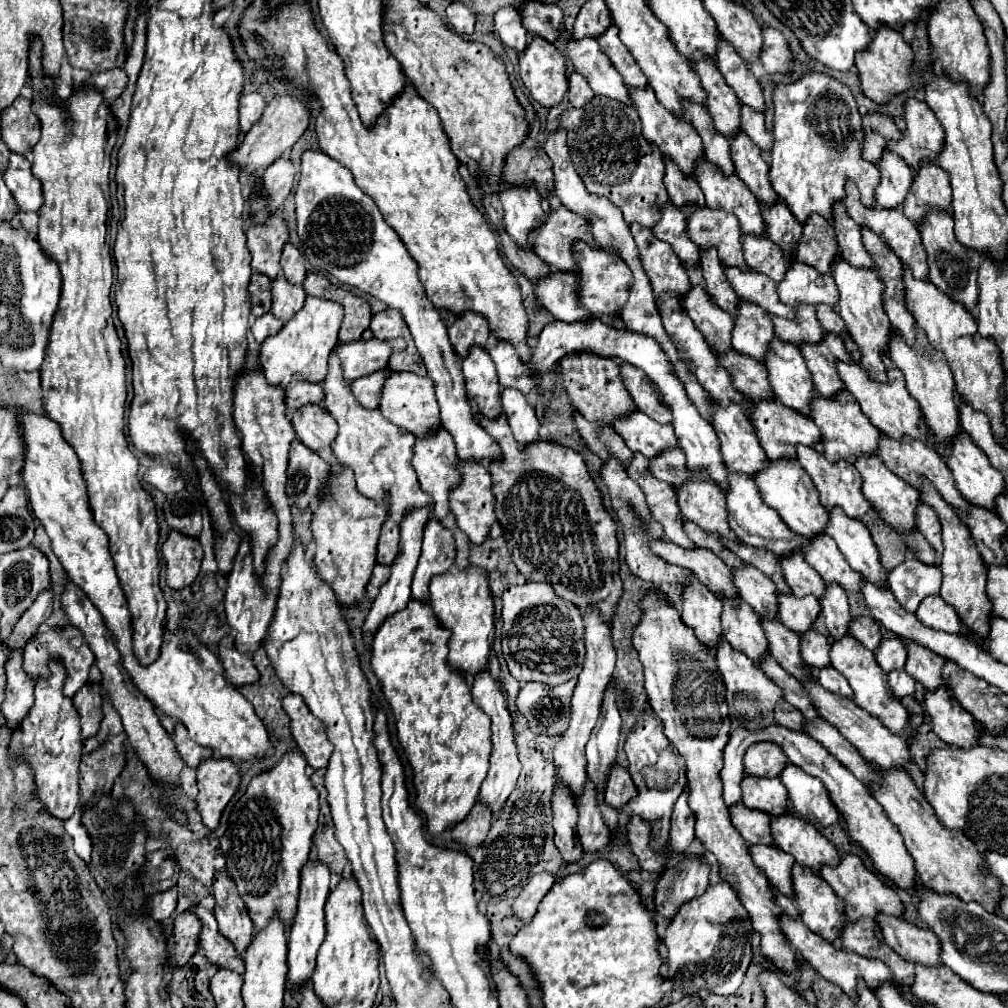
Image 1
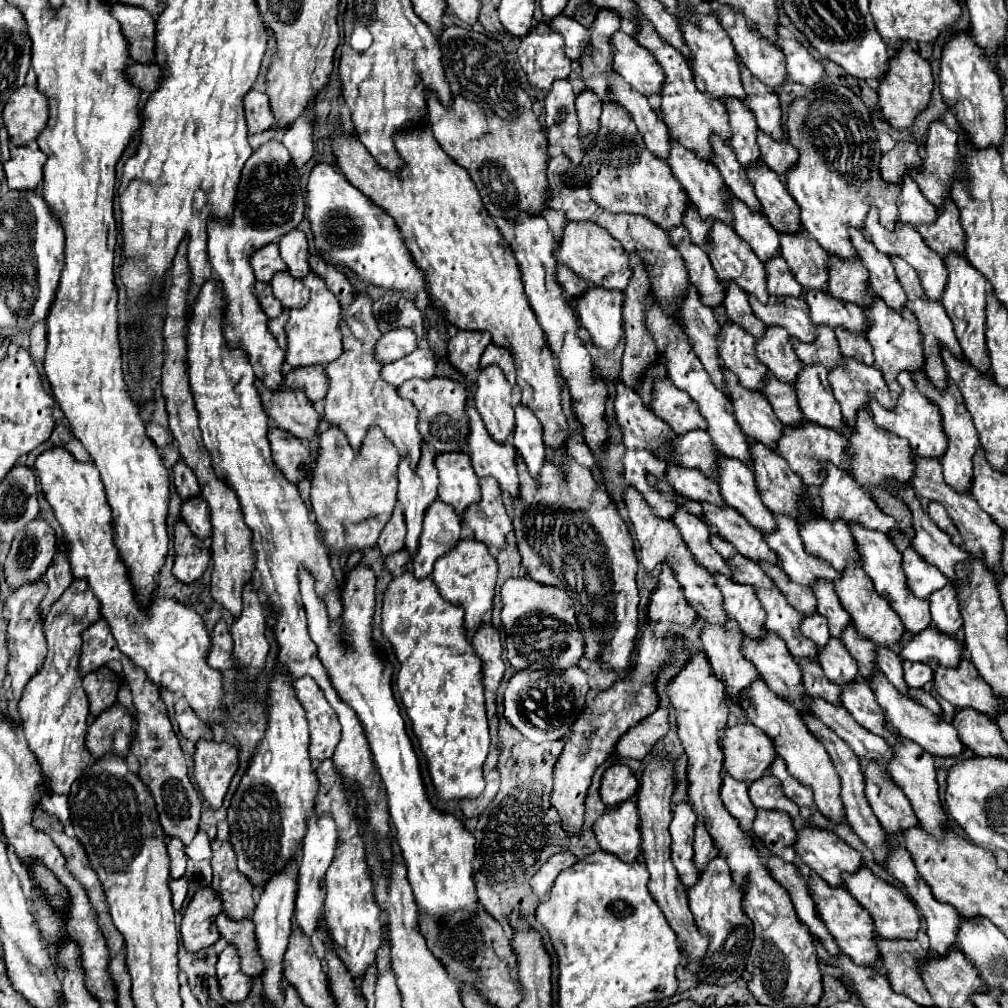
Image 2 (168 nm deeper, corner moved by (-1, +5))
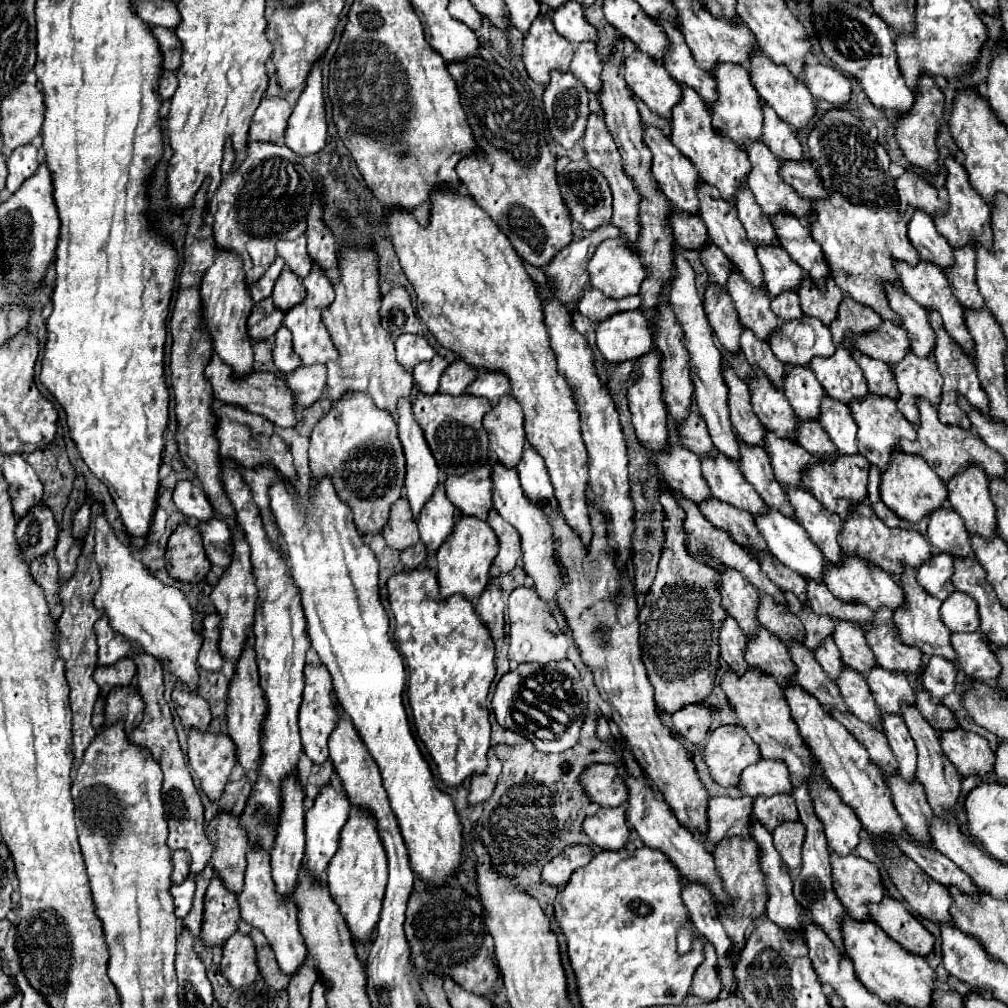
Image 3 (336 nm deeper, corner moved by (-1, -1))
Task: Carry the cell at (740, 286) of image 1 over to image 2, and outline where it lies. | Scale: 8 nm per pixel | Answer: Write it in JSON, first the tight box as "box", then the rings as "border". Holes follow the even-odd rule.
{"box":[749,297,815,343],"border":[[[749,297],[749,303],[753,307],[753,313],[765,323],[765,327],[777,325],[787,329],[787,333],[803,343],[815,341],[815,325],[809,317],[809,307],[803,299],[793,297],[775,297],[775,303],[769,301],[767,305],[761,305],[755,297]]]}

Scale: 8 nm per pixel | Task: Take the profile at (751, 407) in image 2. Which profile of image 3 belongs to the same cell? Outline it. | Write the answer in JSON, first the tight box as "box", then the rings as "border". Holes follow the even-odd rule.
{"box":[763,431,811,487],"border":[[[767,431],[767,435],[763,437],[763,443],[765,443],[763,449],[769,455],[777,481],[779,483],[797,483],[803,487],[803,483],[797,479],[797,471],[801,471],[801,467],[805,467],[805,463],[809,463],[811,455],[795,441],[787,439],[787,437],[779,437],[773,431]]]}

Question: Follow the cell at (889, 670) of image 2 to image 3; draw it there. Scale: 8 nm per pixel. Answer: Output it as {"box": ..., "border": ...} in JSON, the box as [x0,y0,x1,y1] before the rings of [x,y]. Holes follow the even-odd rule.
{"box":[901,703,959,811],"border":[[[901,703],[901,715],[903,721],[917,745],[919,751],[919,765],[917,765],[917,779],[921,779],[923,787],[925,787],[925,795],[927,795],[927,803],[931,805],[931,809],[937,811],[937,807],[941,807],[941,811],[955,811],[955,803],[959,799],[959,773],[955,771],[955,767],[945,759],[941,745],[937,745],[937,731],[925,721],[925,717],[919,713],[919,709],[915,705],[909,703]]]}

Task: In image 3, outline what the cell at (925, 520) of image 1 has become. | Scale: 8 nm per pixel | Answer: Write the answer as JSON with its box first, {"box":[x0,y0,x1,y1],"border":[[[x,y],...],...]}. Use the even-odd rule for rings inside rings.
{"box":[927,509,973,557],"border":[[[935,509],[929,515],[927,535],[933,547],[953,557],[973,557],[969,531],[953,509]]]}

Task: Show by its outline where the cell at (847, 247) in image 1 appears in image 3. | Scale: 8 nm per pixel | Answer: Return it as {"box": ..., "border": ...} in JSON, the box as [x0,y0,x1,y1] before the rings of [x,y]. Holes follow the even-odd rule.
{"box":[881,283,933,357],"border":[[[881,283],[881,287],[889,299],[889,307],[903,319],[903,329],[907,331],[913,353],[921,357],[931,355],[933,329],[927,321],[925,309],[917,301],[913,301],[909,295],[905,295],[905,291],[897,287],[895,283]]]}

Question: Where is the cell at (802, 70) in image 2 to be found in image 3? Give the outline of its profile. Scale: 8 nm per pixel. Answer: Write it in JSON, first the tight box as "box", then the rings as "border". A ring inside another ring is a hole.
{"box":[803,65,851,107],"border":[[[809,65],[803,67],[805,85],[809,87],[811,95],[815,99],[829,101],[835,107],[845,107],[851,99],[851,83],[849,77],[845,77],[839,69],[827,67],[827,65]]]}

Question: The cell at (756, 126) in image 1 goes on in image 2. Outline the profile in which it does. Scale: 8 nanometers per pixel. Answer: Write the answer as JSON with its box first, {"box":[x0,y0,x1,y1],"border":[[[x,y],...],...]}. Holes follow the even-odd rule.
{"box":[757,131,799,183],"border":[[[759,131],[759,135],[757,135],[757,143],[761,147],[763,163],[769,169],[773,169],[785,183],[785,173],[789,171],[789,167],[793,167],[797,163],[797,157],[799,157],[797,149],[793,149],[793,145],[787,141],[773,141],[763,131]]]}

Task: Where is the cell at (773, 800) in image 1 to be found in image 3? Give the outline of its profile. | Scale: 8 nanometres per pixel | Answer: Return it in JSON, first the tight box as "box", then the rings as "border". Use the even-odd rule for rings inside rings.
{"box":[753,795,799,831],"border":[[[757,795],[753,799],[753,817],[759,823],[763,823],[769,831],[773,831],[773,827],[785,821],[799,819],[793,795],[771,795],[771,797]]]}

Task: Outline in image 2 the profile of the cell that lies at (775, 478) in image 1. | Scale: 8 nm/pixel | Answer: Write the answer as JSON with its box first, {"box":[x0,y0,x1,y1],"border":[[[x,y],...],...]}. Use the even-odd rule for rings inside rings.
{"box":[799,511,859,571],"border":[[[807,511],[799,519],[801,539],[805,543],[805,551],[813,557],[827,561],[835,571],[845,571],[847,563],[859,563],[857,545],[845,521],[827,521],[825,517],[815,517]]]}

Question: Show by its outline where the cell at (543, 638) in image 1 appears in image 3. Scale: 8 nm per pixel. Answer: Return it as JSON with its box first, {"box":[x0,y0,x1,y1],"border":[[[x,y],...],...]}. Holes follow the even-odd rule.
{"box":[507,587,571,663],"border":[[[515,587],[507,603],[509,613],[509,659],[515,663],[551,663],[567,659],[571,645],[571,629],[557,625],[549,605],[535,593],[533,587]]]}

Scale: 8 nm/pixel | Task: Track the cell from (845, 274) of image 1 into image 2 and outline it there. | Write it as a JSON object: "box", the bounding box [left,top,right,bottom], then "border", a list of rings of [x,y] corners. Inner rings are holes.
{"box":[865,297,925,395],"border":[[[879,297],[873,299],[873,307],[871,309],[865,309],[865,315],[871,321],[871,327],[869,327],[865,337],[867,337],[867,341],[873,347],[875,367],[883,373],[889,391],[893,395],[899,395],[901,387],[897,383],[897,375],[901,371],[917,373],[917,371],[923,371],[923,367],[925,367],[925,355],[923,355],[923,347],[921,347],[921,333],[919,333],[917,317],[911,311],[907,311],[907,317],[903,317],[903,313],[897,313],[893,309],[889,309],[885,305],[885,301],[879,299]]]}

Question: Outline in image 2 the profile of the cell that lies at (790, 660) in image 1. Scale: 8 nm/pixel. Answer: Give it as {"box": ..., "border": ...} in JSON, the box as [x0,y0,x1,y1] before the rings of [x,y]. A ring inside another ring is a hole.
{"box":[799,659,841,701],"border":[[[801,659],[799,667],[803,671],[803,683],[805,683],[805,689],[809,691],[809,695],[813,695],[813,697],[825,697],[825,701],[837,701],[837,693],[841,693],[841,687],[833,685],[821,673],[821,665],[817,665],[815,661]]]}

